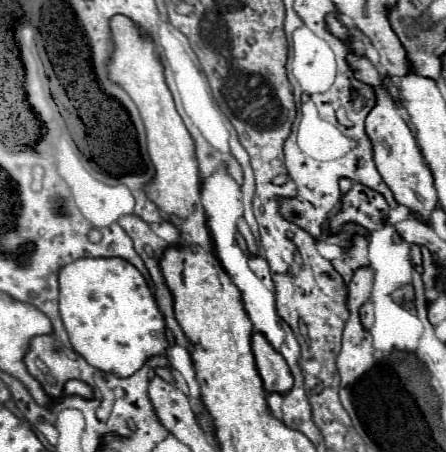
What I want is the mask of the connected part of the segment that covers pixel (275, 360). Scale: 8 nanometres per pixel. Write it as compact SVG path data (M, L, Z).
M253 333L253 355L267 393L287 393L293 387L293 375L285 359L269 345L269 341L265 341L261 333Z

